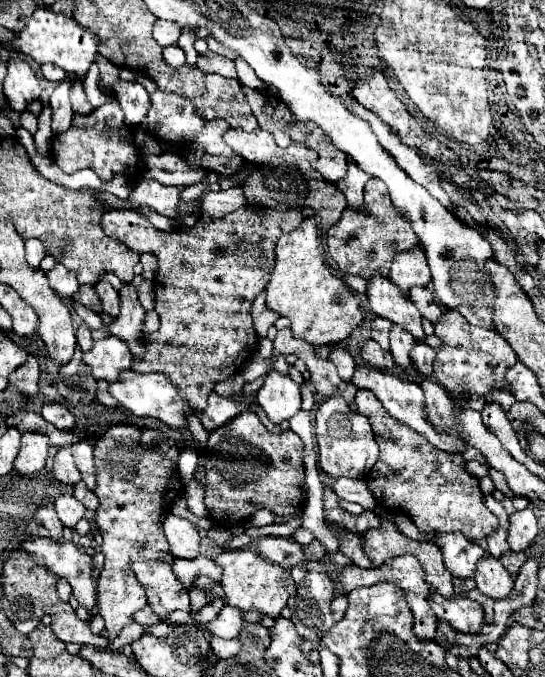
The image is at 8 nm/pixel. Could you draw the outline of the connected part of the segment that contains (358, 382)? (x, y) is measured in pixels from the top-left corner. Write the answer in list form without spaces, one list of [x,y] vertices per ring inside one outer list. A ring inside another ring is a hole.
[[[369,365],[357,367],[355,373],[353,373],[353,377],[351,377],[351,381],[353,381],[355,387],[371,389],[371,391],[377,395],[377,399],[385,405],[385,409],[387,409],[397,421],[401,421],[401,423],[409,425],[411,429],[419,431],[421,435],[425,435],[427,441],[429,441],[433,447],[443,449],[443,451],[457,451],[457,453],[461,453],[463,441],[461,441],[457,435],[451,435],[451,433],[447,433],[447,431],[437,431],[437,429],[427,421],[427,417],[425,417],[423,391],[421,391],[421,387],[419,387],[417,383],[403,381],[403,379],[399,379],[397,375],[391,375],[391,373],[385,373],[385,371],[377,371],[377,369],[369,367]]]

